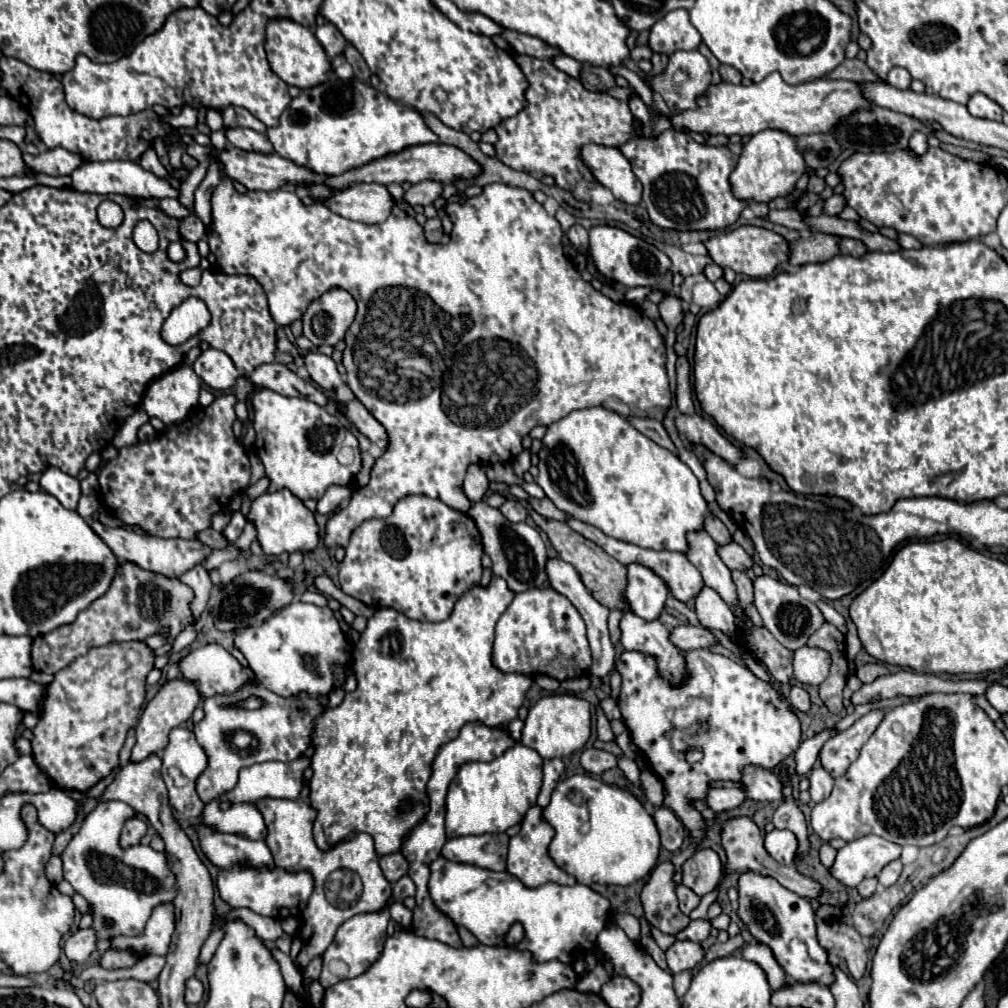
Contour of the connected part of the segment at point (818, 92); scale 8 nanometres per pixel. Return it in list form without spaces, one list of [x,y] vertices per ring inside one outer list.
[[[771,72],[765,80],[761,80],[761,82],[755,82],[755,84],[749,84],[749,86],[745,86],[745,84],[729,84],[729,82],[721,82],[721,84],[711,84],[701,96],[697,96],[695,98],[695,110],[685,110],[685,112],[677,112],[677,114],[673,114],[673,112],[669,112],[669,108],[667,108],[667,104],[665,104],[665,100],[663,100],[663,96],[657,92],[657,90],[653,90],[651,86],[649,86],[649,90],[651,90],[651,96],[653,96],[653,104],[649,106],[649,114],[651,114],[651,120],[653,118],[667,118],[669,122],[671,122],[671,128],[673,130],[677,130],[677,132],[695,132],[695,134],[723,134],[723,136],[735,136],[735,134],[739,134],[739,136],[753,136],[753,134],[757,134],[757,132],[761,132],[761,130],[783,130],[783,132],[789,132],[791,136],[801,136],[801,134],[815,134],[815,132],[829,132],[835,124],[839,124],[847,114],[851,114],[851,112],[855,112],[855,110],[859,110],[859,108],[869,108],[871,104],[863,98],[863,94],[861,94],[861,90],[859,90],[859,84],[857,82],[847,82],[847,80],[815,80],[815,82],[809,82],[809,84],[797,84],[797,86],[791,86],[791,84],[787,84],[783,78],[781,78],[781,74],[779,72]]]

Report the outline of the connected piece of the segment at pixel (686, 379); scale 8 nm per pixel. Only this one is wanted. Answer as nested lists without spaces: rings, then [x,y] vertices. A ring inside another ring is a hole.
[[[677,358],[677,406],[683,414],[695,414],[691,394],[691,368],[687,358]]]

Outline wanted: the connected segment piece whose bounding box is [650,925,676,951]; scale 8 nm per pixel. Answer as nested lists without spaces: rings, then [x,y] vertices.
[[[650,925],[650,933],[658,946],[663,950],[666,951],[675,941],[675,936],[667,935],[659,931],[658,929],[654,929],[652,925]]]

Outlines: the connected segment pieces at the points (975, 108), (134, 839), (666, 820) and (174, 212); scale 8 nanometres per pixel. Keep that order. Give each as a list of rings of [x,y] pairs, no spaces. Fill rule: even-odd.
[[[977,92],[969,98],[967,110],[977,118],[987,118],[987,120],[1001,120],[1001,114],[1003,114],[1003,108],[981,92]]]
[[[137,816],[127,820],[123,826],[123,832],[121,832],[121,846],[131,848],[131,846],[139,844],[139,840],[145,832],[147,832],[147,824],[143,820],[139,820]]]
[[[657,808],[653,812],[653,820],[661,836],[661,846],[671,852],[681,850],[681,846],[685,844],[685,836],[687,836],[681,820],[669,808]]]
[[[165,198],[159,202],[159,208],[169,214],[169,216],[175,216],[175,218],[187,218],[191,216],[191,210],[185,208],[177,198]]]

